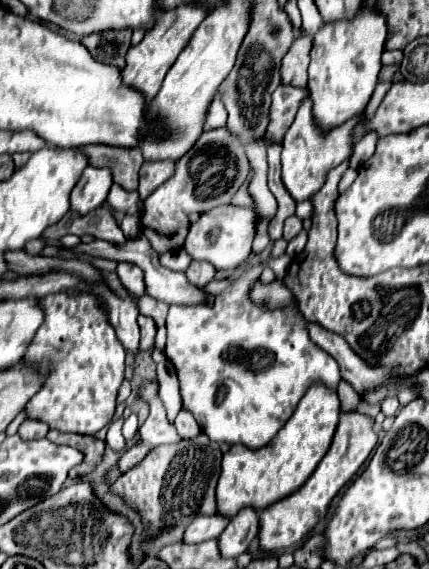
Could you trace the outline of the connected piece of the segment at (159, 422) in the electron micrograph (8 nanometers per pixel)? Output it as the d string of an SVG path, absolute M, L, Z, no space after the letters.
M144 384L140 392L142 392L142 398L150 404L150 414L138 430L136 444L129 448L119 460L119 468L122 472L128 472L132 466L141 462L154 446L182 440L180 434L176 432L176 426L170 424L166 416L164 404L158 400L158 384Z

